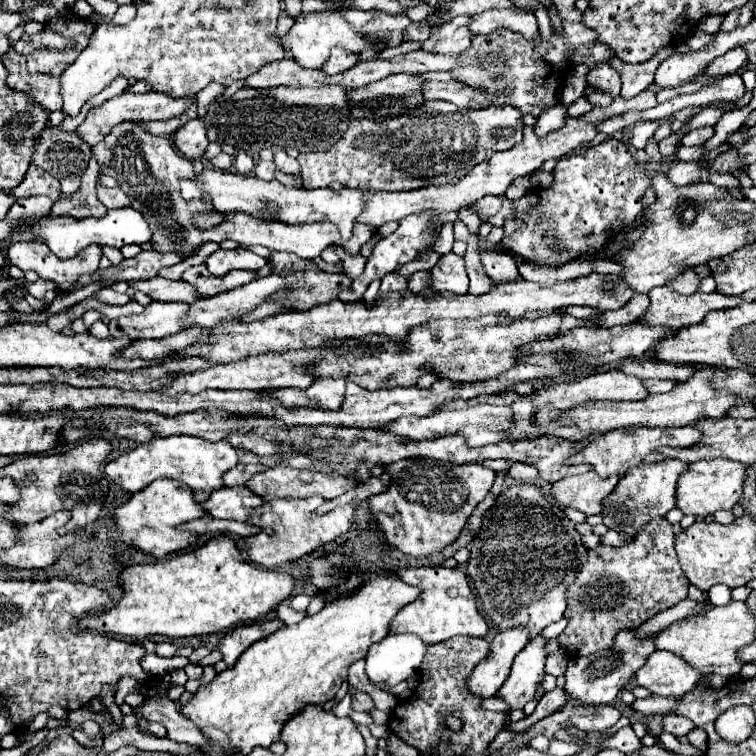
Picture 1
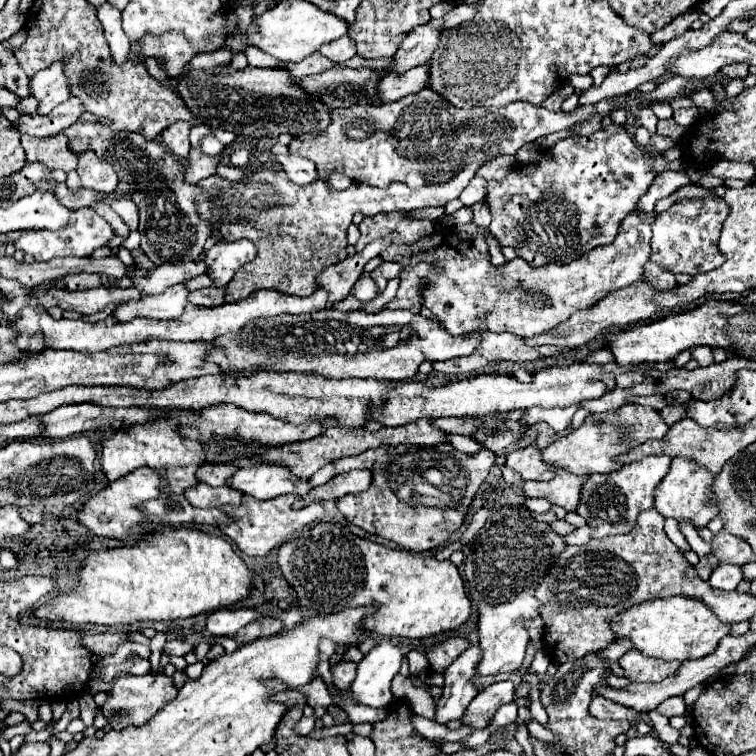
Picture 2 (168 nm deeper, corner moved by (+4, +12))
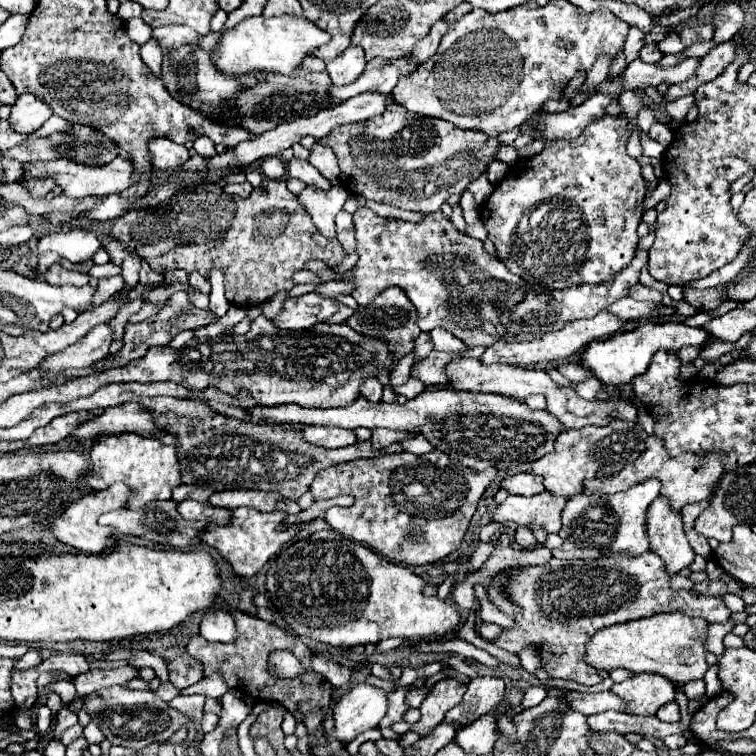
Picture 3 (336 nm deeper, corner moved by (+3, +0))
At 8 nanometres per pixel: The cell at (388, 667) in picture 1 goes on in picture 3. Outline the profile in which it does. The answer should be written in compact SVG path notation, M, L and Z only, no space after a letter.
M361 682L343 694L333 710L335 730L327 734L329 740L351 742L357 734L377 728L389 708L387 692L373 684Z

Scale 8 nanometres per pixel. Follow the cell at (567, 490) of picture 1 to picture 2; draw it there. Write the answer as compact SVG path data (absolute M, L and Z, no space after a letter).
M558 470L550 482L524 482L522 492L528 498L546 498L550 504L574 510L580 500L582 480L586 478L574 476L572 472L566 470Z

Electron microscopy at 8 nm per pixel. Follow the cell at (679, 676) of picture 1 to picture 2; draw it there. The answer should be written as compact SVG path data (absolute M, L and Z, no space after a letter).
M628 650L618 662L630 682L662 682L666 676L672 676L680 666L678 662L650 660L648 656L642 656L634 650Z

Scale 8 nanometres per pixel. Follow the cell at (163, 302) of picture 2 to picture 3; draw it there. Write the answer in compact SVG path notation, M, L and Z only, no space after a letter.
M99 324L93 328L81 342L65 348L43 360L43 364L31 370L31 378L39 382L47 372L59 372L63 368L85 368L109 356L109 346L113 342L113 328L111 324Z

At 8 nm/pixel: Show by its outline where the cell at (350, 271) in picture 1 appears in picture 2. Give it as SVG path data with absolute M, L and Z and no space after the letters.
M640 210L626 216L620 224L620 232L616 240L608 246L598 246L590 254L566 264L556 266L548 264L542 268L532 268L526 260L514 258L508 260L502 266L494 266L490 262L490 254L482 254L476 250L476 246L470 240L462 240L456 236L456 228L450 224L444 224L440 220L416 220L410 218L408 212L390 212L390 214L378 214L368 216L362 220L360 228L360 240L354 246L356 252L362 252L366 244L370 244L376 238L388 236L396 232L398 236L392 240L392 244L380 254L384 262L398 262L402 266L416 266L418 262L432 264L432 272L426 276L426 284L422 288L422 306L430 308L446 326L446 330L452 336L468 334L474 330L490 330L490 332L510 332L516 336L532 336L534 332L544 332L546 328L554 328L554 324L560 324L568 316L572 316L576 310L590 308L598 300L606 298L610 292L618 288L626 288L638 280L642 280L642 266L648 262L652 248L650 248L650 232L652 232L654 214L648 216Z

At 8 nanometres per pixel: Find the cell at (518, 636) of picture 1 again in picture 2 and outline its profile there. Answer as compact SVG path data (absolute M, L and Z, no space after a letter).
M470 646L462 652L444 672L444 694L436 704L434 720L438 724L448 724L450 720L460 720L468 704L474 700L478 690L470 680L476 676L474 668L482 656L480 646Z

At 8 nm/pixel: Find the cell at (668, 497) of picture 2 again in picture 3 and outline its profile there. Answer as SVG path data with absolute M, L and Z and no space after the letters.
M657 496L657 500L651 502L647 510L647 530L649 548L665 560L671 574L677 574L693 562L695 552L683 532L681 510L671 508L665 496Z

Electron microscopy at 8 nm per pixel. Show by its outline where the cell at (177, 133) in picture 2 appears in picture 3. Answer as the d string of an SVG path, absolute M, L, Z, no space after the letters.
M155 138L149 142L149 152L151 152L151 164L157 170L167 170L167 168L179 168L189 160L189 152L183 144L175 144L167 138Z

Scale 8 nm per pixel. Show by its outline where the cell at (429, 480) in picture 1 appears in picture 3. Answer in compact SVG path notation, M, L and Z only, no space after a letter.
M433 450L431 454L423 454L423 456L401 452L401 454L379 456L375 460L355 460L355 462L331 466L317 474L317 478L311 484L311 492L315 500L323 500L323 496L339 496L339 494L355 496L355 504L351 508L329 508L329 512L325 514L327 524L337 532L341 532L343 536L387 556L389 560L395 560L407 566L423 566L423 564L433 564L443 560L445 556L449 556L461 546L463 536L469 528L469 522L477 510L477 502L495 476L497 476L495 468L489 468L485 472L463 468L463 464L447 458L439 450Z

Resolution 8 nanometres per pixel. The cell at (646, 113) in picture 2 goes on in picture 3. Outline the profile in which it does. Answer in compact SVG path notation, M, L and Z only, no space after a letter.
M641 108L641 110L639 110L639 116L637 116L637 122L639 122L639 128L641 128L643 132L647 132L649 126L655 124L653 110L651 110L651 108Z

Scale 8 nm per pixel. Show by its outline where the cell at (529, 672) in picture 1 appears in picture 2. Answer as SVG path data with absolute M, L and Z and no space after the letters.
M510 680L496 682L472 700L470 708L462 716L462 724L470 726L474 730L482 730L482 728L492 724L492 718L494 718L496 710L502 704L512 702L512 700L514 700L514 684Z

